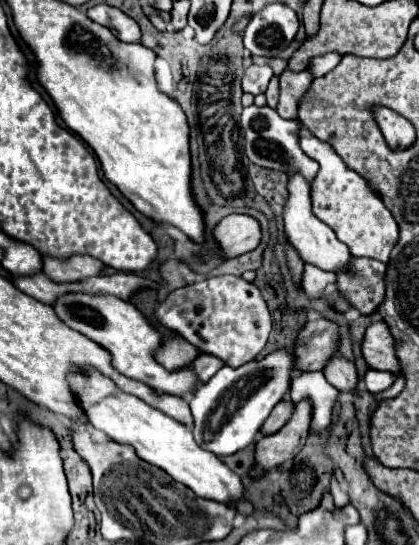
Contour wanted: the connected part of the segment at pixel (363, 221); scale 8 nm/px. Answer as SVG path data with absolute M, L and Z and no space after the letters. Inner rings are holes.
M305 127L301 131L301 149L321 165L315 183L311 183L313 213L335 231L337 239L345 243L355 257L369 257L387 263L391 249L399 241L399 227L383 199L379 199L379 193L371 189L367 179L359 177L357 171L349 171L329 143L315 139Z

